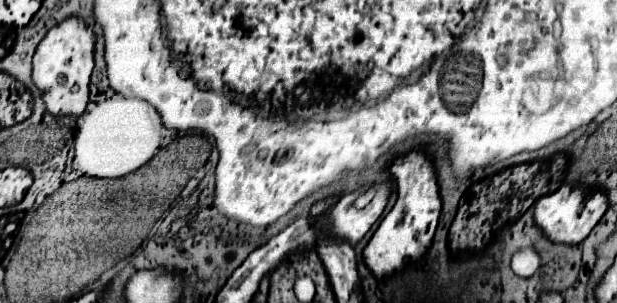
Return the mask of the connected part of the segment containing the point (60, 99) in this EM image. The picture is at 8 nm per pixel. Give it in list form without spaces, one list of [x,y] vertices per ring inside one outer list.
[[[70,16],[48,30],[34,54],[34,82],[44,90],[46,108],[52,114],[80,116],[88,104],[88,82],[94,68],[94,32],[78,18]]]

